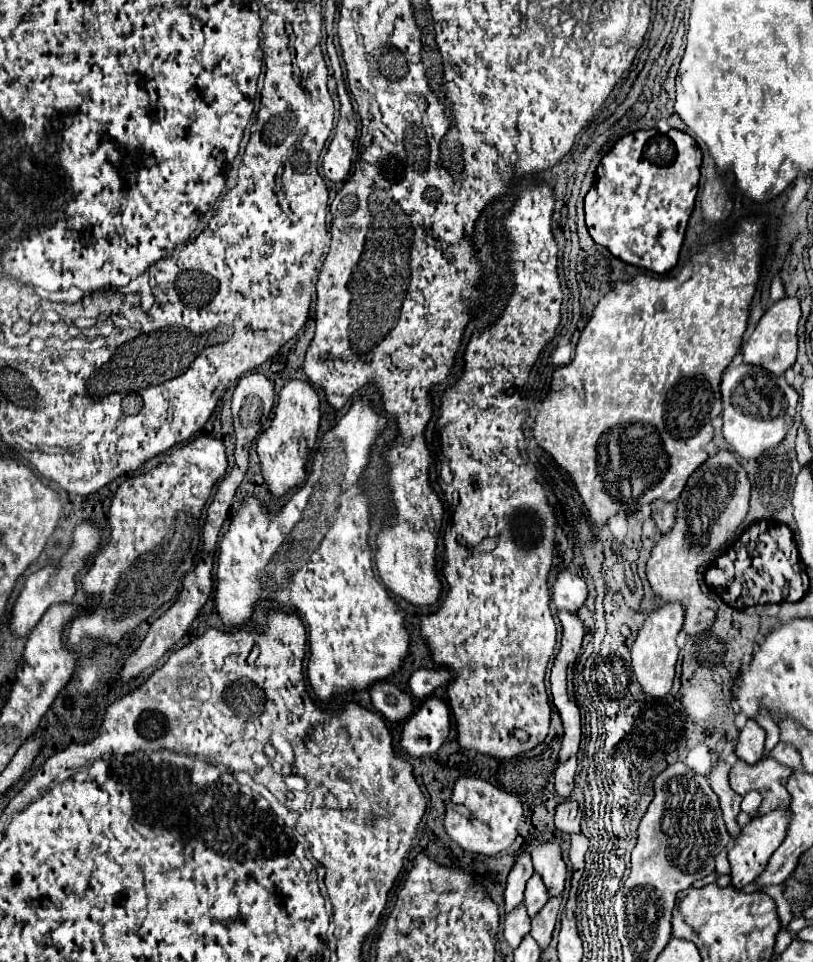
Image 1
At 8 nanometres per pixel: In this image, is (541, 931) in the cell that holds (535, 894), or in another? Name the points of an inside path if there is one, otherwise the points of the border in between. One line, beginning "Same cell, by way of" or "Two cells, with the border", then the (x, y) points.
Two cells, with the border (531, 919), (533, 919), (545, 907), (545, 904), (547, 904), (547, 902), (550, 899)

